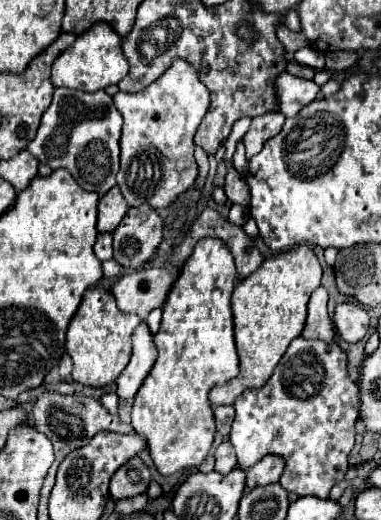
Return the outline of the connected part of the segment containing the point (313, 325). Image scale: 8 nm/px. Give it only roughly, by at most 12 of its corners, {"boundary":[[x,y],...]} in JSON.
{"boundary":[[320,285],[308,301],[302,337],[334,339],[326,305]]}

